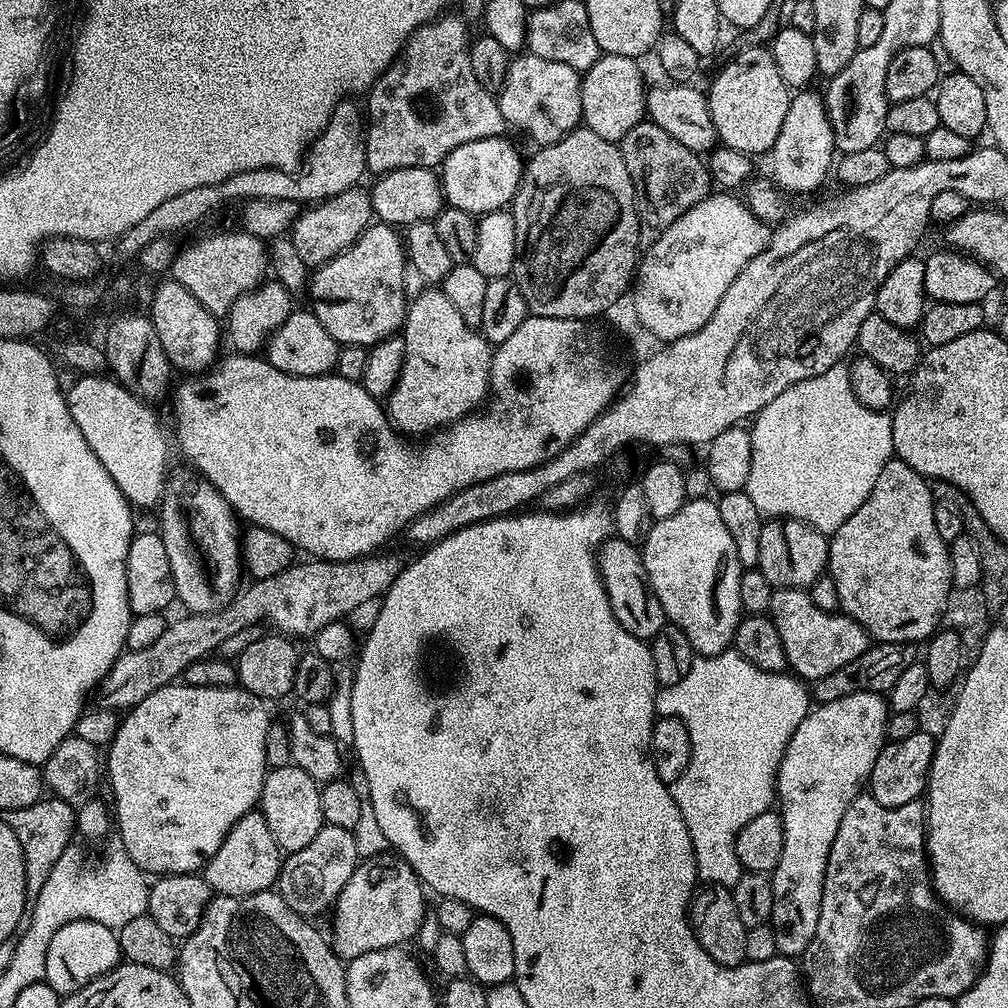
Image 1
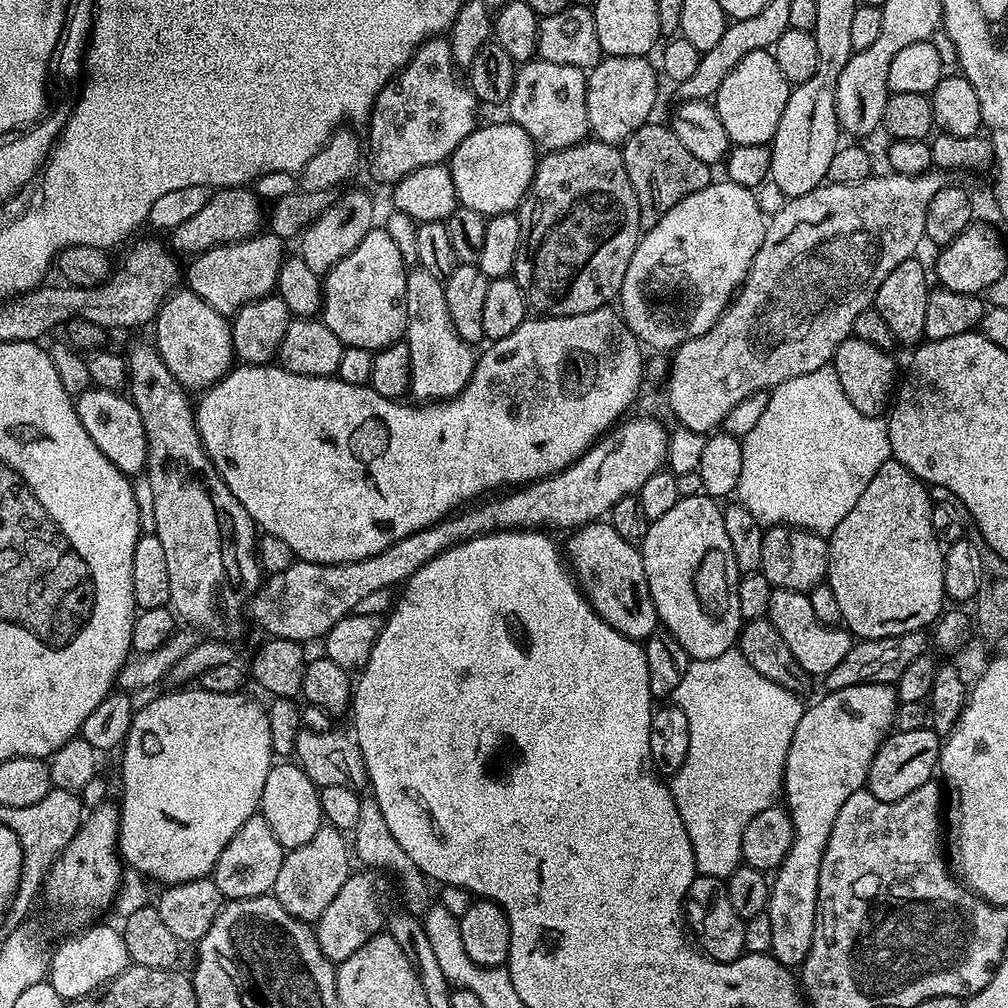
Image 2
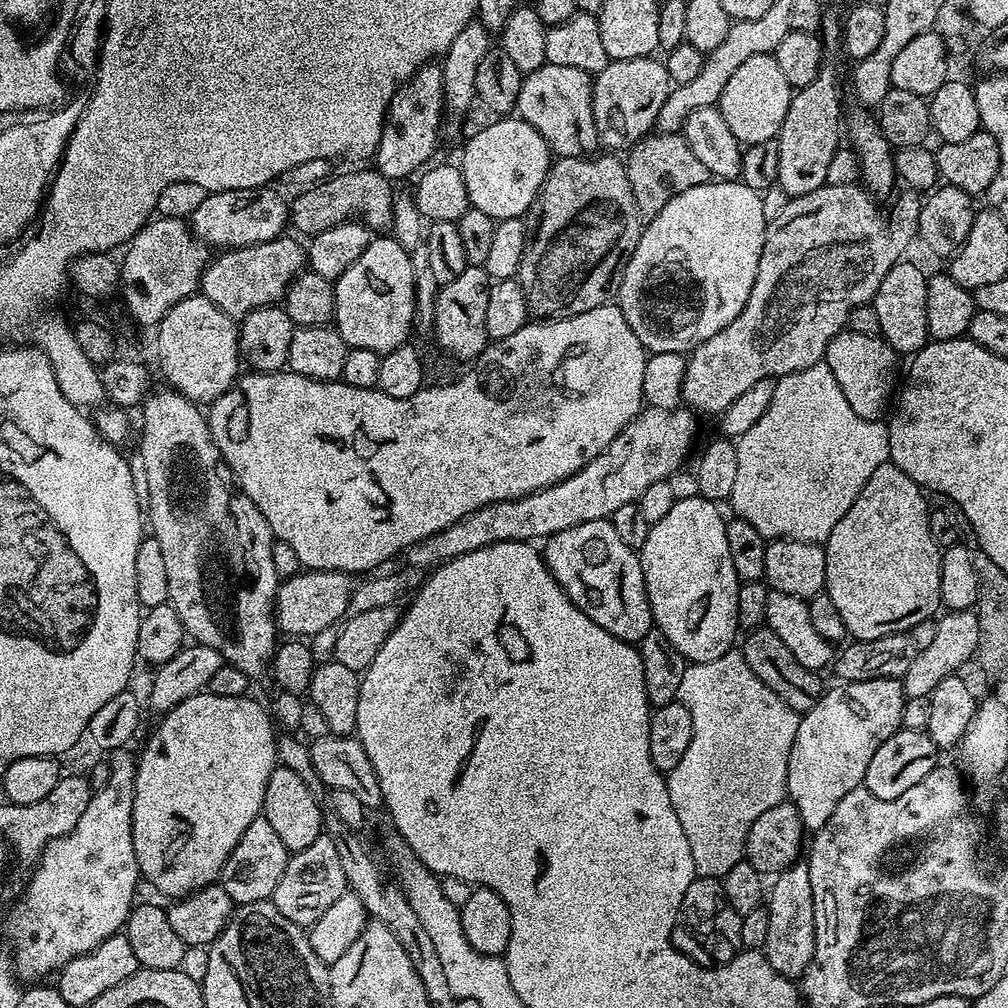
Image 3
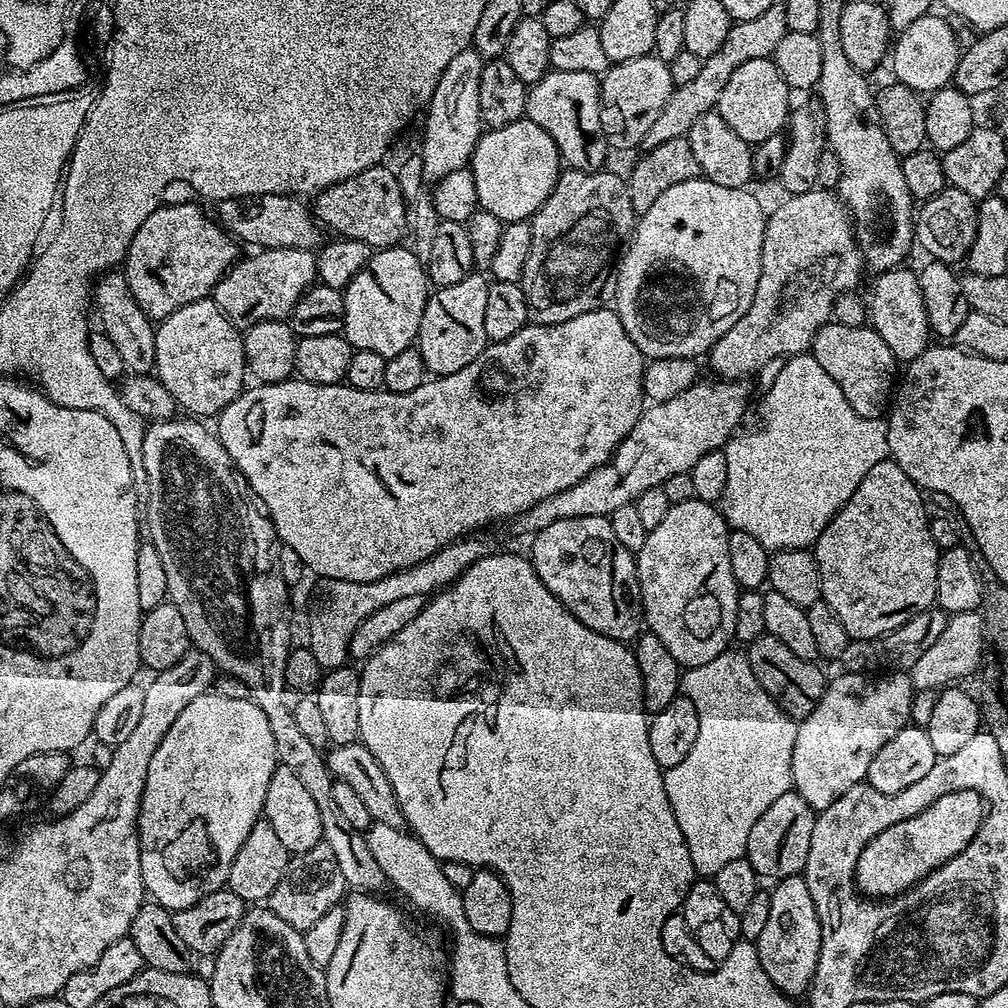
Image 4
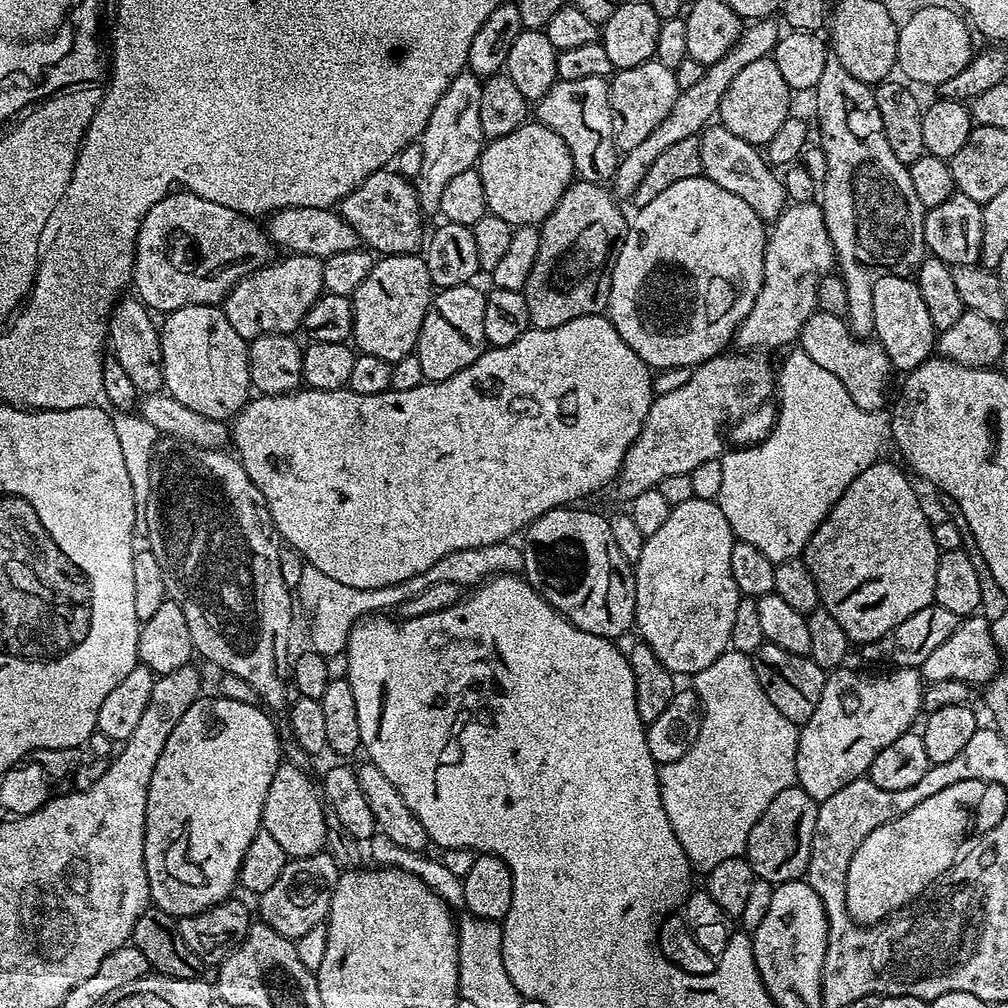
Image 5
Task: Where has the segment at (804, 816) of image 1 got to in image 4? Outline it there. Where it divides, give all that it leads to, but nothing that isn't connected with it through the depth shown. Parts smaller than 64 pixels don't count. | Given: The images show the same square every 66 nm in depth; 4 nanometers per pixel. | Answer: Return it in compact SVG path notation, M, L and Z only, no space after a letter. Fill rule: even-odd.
M900 670L868 675L841 671L839 675L827 681L818 706L796 726L792 786L813 810L830 806L830 802L842 798L850 786L865 783L874 754L878 754L898 730L909 727L912 719L911 675ZM803 875L788 876L770 892L770 919L762 934L754 941L762 970L766 970L770 982L787 996L800 998L808 991L818 966L818 954L822 946L822 930L818 922L818 910L810 890L806 890Z

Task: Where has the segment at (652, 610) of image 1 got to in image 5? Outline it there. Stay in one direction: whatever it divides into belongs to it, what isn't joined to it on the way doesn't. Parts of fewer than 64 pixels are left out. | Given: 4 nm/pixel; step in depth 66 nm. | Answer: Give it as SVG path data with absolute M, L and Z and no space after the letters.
M584 506L555 508L546 514L542 514L534 523L528 525L522 536L522 547L524 550L524 570L522 575L527 580L528 585L542 598L546 598L546 602L550 602L550 606L554 606L562 615L566 616L575 628L586 630L586 634L598 634L602 638L615 641L617 639L616 636L624 636L628 631L631 633L636 622L636 578L634 568L622 554L622 550L618 550L618 542L614 542L614 534L610 530L609 517L607 515L599 516L598 513L591 512L588 508L580 507Z

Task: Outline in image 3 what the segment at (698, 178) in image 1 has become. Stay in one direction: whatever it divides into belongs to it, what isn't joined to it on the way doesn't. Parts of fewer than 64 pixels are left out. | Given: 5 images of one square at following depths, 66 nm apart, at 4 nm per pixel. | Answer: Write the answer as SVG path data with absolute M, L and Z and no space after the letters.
M656 132L641 138L626 152L626 167L630 178L630 190L634 194L636 209L641 217L651 218L682 190L690 186L702 186L709 183L710 174L701 160L690 150L680 132Z

